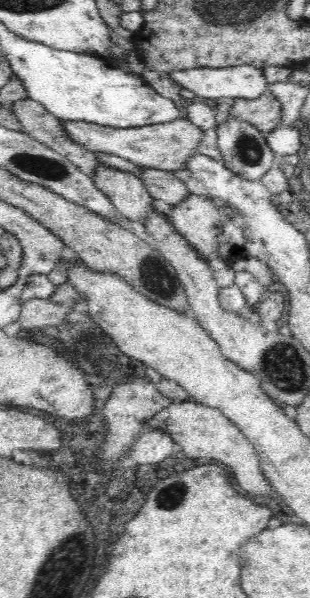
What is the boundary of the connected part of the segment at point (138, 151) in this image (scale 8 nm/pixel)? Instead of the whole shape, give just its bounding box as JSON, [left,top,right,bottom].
[64,117,202,172]

